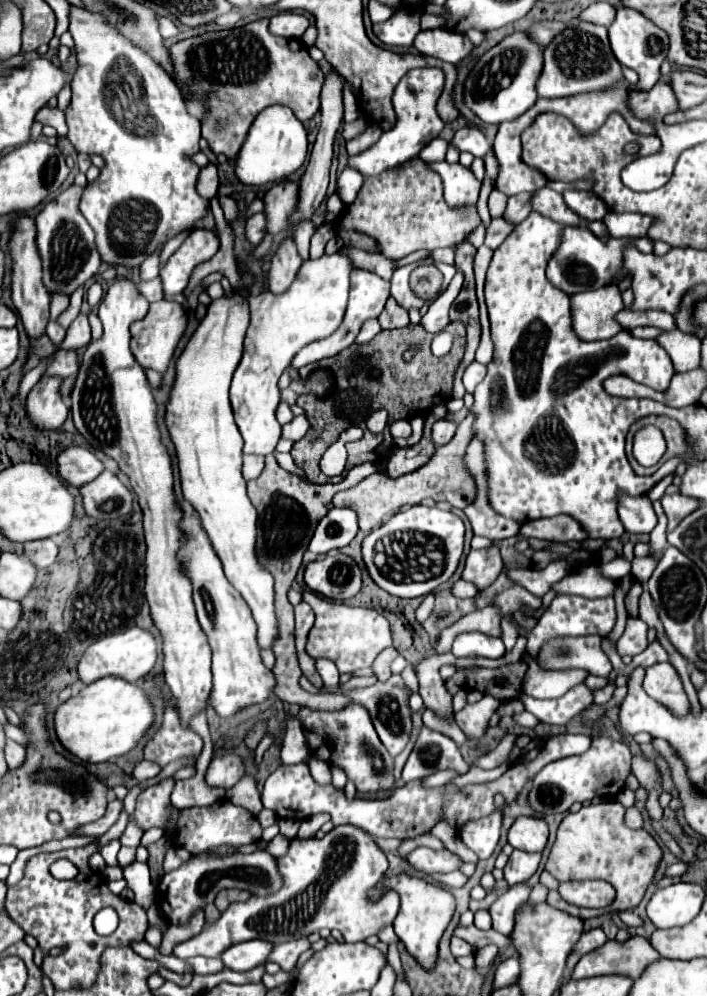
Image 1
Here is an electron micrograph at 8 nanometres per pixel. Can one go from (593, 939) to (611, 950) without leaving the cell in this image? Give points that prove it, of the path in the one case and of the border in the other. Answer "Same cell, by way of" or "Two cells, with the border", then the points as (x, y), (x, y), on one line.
Two cells, with the border (570, 975), (575, 969), (576, 963), (582, 957), (585, 957), (585, 954), (589, 954), (589, 952), (596, 950), (599, 946), (603, 946), (608, 940)

